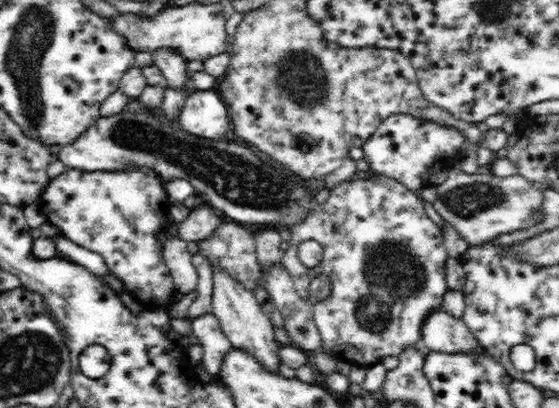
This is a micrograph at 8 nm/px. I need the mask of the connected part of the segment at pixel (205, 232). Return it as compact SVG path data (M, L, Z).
M198 205L190 210L190 214L184 222L177 226L180 240L184 242L201 241L208 238L221 226L225 218L218 217L214 213L212 205Z

